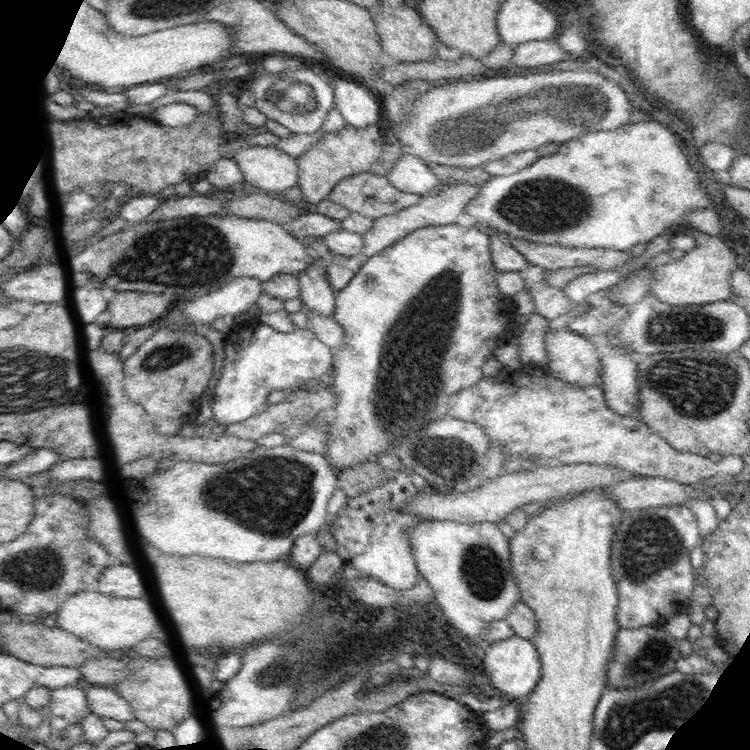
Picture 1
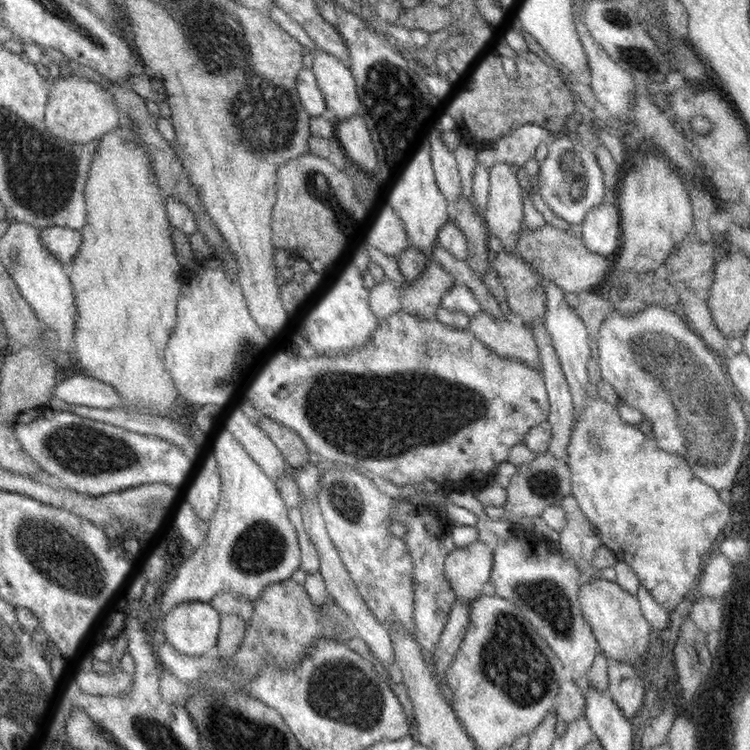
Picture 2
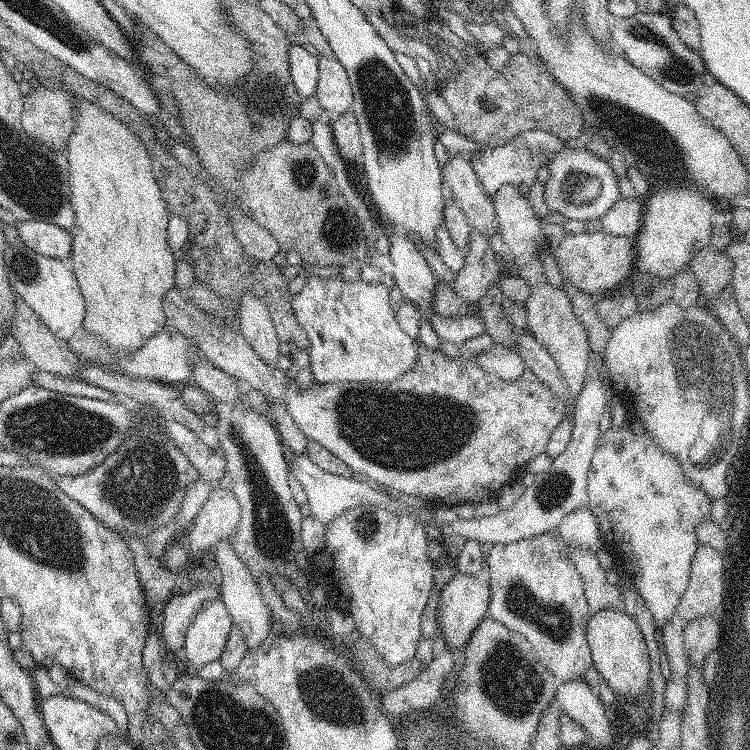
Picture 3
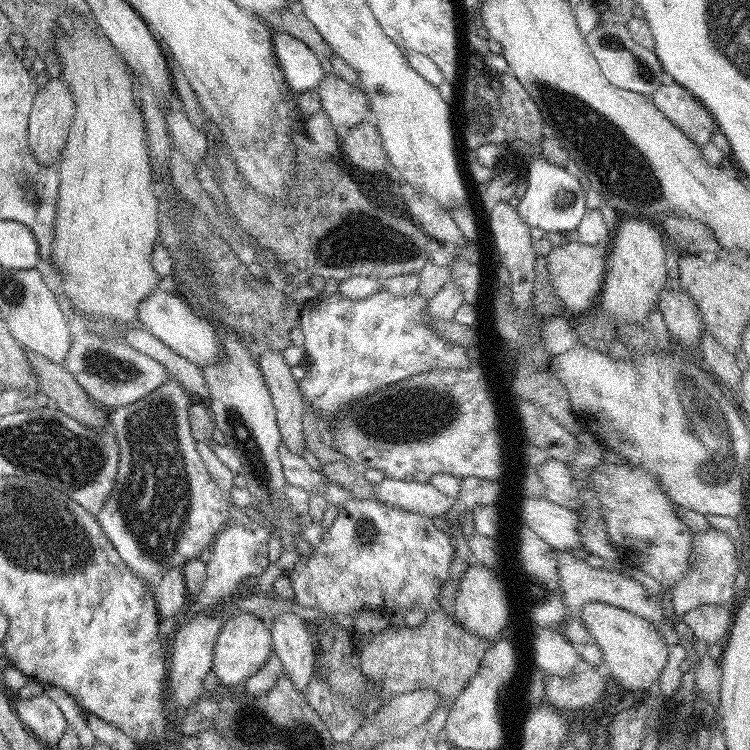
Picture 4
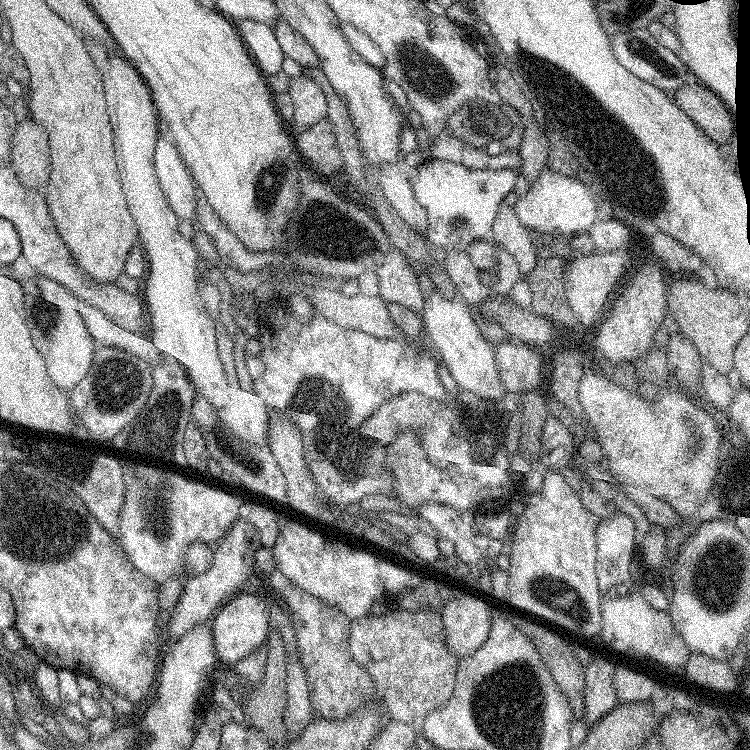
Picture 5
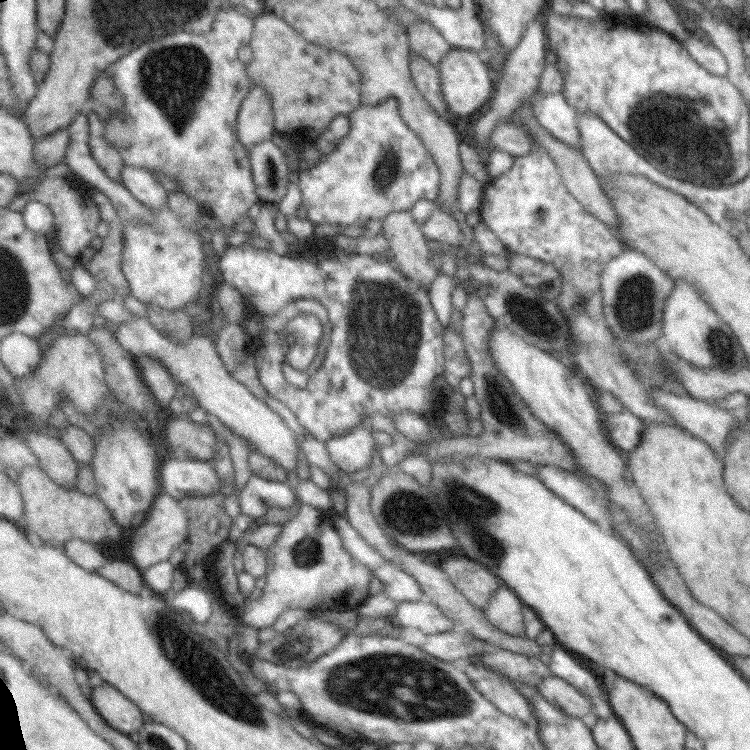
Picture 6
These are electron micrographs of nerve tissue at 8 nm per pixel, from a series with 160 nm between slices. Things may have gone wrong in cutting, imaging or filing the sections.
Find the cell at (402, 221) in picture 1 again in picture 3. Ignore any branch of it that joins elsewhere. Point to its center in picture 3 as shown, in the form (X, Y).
(506, 364)

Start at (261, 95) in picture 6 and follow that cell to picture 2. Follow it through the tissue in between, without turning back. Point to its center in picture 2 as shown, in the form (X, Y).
(467, 569)

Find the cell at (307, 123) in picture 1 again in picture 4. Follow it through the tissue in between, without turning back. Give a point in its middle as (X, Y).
(554, 200)

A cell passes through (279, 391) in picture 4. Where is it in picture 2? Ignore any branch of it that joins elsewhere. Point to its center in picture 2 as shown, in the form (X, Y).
(203, 47)

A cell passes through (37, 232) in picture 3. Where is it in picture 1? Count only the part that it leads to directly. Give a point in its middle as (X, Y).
(122, 580)

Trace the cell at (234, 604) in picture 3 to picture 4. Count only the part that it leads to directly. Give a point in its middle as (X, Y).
(293, 642)

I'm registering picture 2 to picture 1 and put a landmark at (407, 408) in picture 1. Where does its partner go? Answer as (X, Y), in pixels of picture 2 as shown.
(355, 425)

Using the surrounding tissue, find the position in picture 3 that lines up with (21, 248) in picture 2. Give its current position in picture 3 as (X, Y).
(19, 245)

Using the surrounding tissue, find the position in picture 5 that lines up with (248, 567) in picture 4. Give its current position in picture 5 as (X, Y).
(249, 548)

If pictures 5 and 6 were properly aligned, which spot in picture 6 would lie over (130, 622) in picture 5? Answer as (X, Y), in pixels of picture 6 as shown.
(567, 68)

